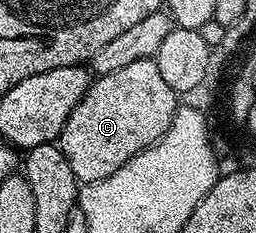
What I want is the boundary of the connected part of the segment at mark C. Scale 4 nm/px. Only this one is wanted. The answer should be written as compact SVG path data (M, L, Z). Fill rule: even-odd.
M152 58L131 61L131 65L123 65L123 69L115 69L111 73L94 78L79 105L71 109L71 117L67 117L59 140L61 152L67 157L67 165L71 165L71 173L75 173L78 184L111 177L111 173L115 173L119 165L127 165L131 157L161 140L177 112L177 99L178 92L173 91L167 81L163 81L163 76Z

